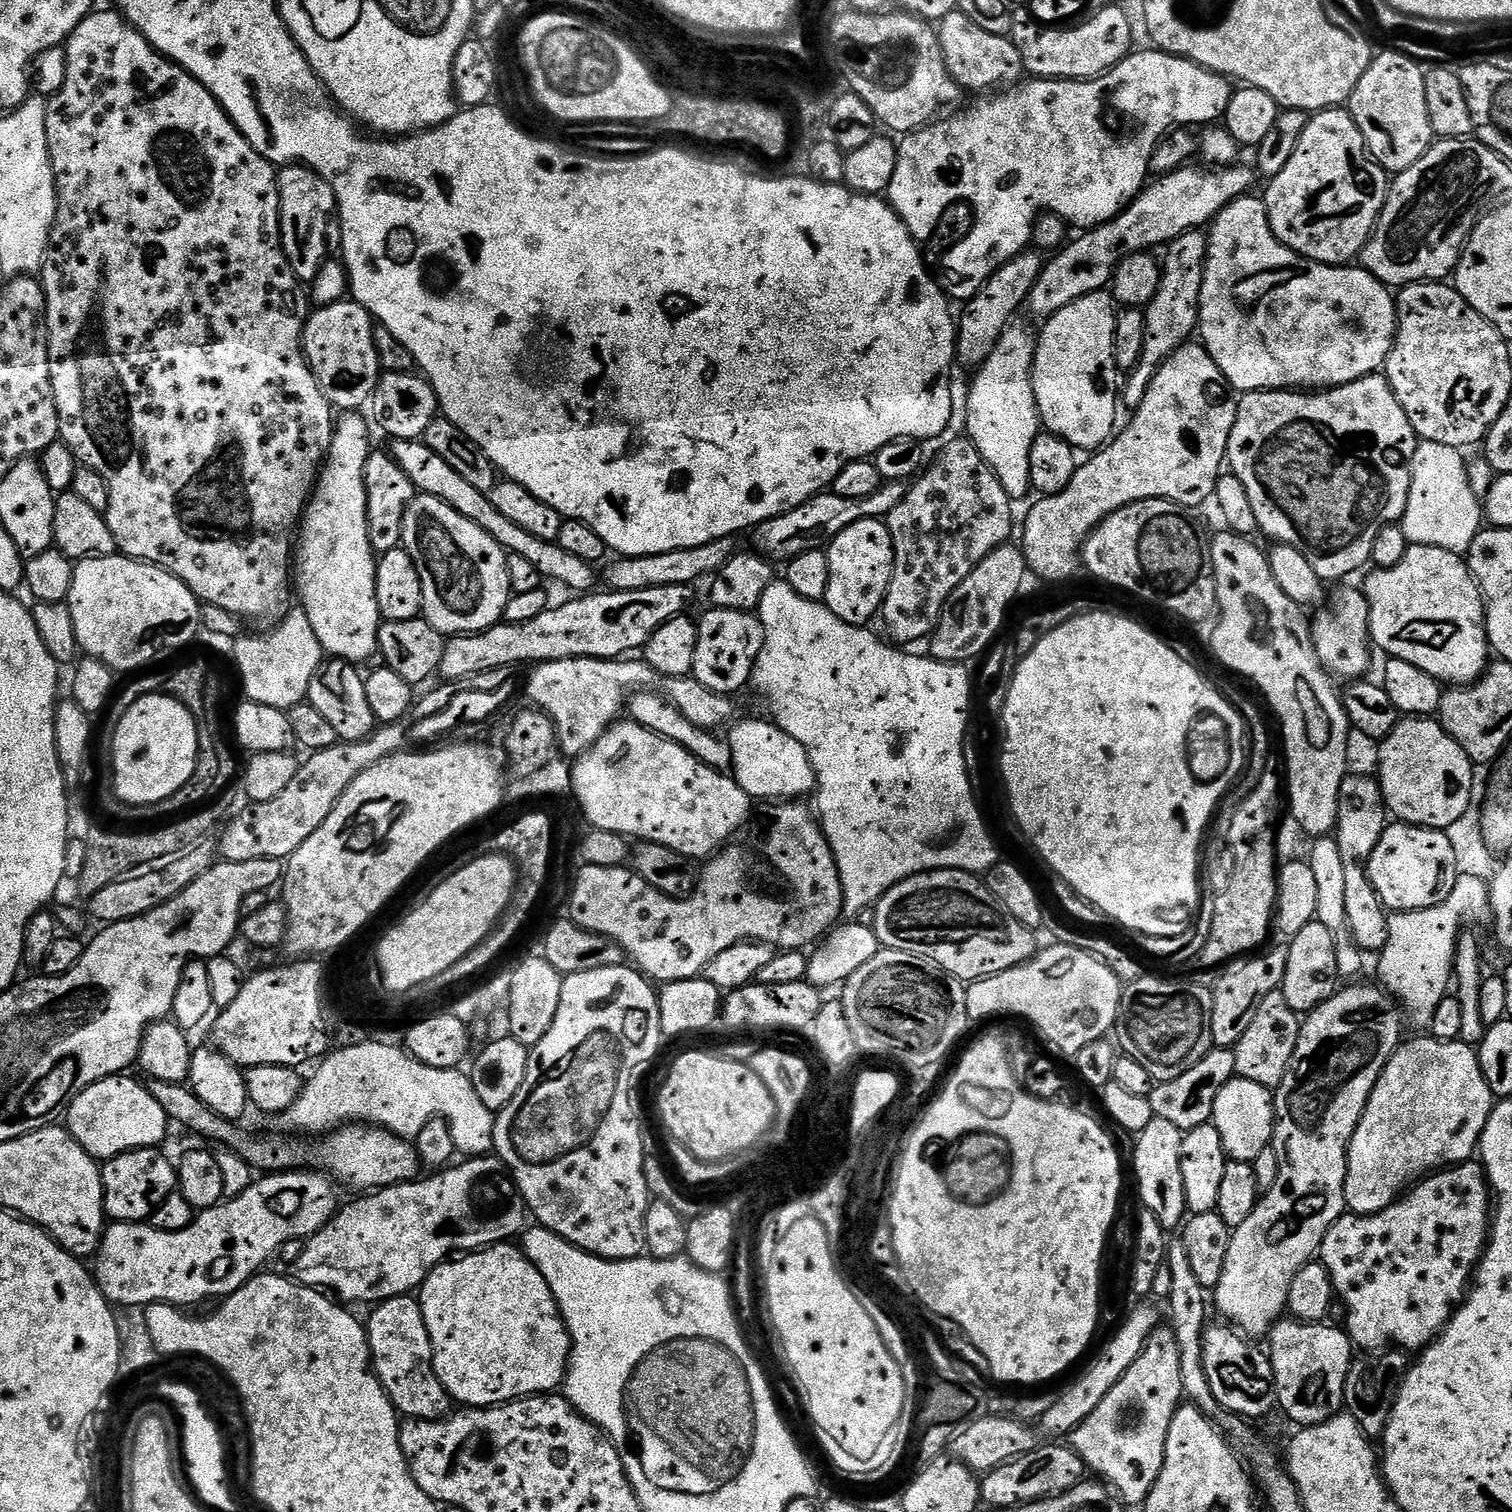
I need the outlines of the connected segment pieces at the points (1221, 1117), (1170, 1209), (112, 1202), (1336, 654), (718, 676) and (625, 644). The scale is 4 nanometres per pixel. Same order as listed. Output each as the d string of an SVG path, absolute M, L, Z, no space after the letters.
M1239 1078L1226 1082L1226 1086L1218 1090L1218 1098L1214 1098L1210 1123L1218 1130L1218 1138L1222 1138L1224 1153L1229 1160L1252 1163L1258 1158L1258 1154L1262 1154L1262 1150L1270 1147L1276 1135L1276 1101L1273 1089Z
M1153 1116L1150 1126L1135 1137L1136 1149L1132 1152L1132 1172L1136 1175L1136 1188L1140 1191L1143 1207L1166 1230L1179 1229L1186 1219L1188 1203L1186 1186L1182 1186L1182 1142L1185 1132L1166 1118Z
M139 1148L103 1161L100 1177L104 1187L104 1214L112 1222L144 1222L168 1195L177 1191L177 1165L156 1148Z
M1356 587L1338 589L1333 596L1331 593L1330 604L1331 600L1332 608L1321 607L1317 611L1321 612L1316 617L1311 617L1312 641L1325 672L1333 677L1345 676L1345 681L1355 682L1361 679L1365 675L1364 671L1371 666L1372 652L1374 653L1368 630L1368 599L1365 598L1363 591Z
M709 607L704 617L699 617L698 646L694 650L692 676L712 692L733 694L752 678L752 667L764 649L764 628L759 615L732 609Z
M687 584L682 586L658 586L646 590L630 590L629 592L613 592L611 590L593 591L579 598L568 598L565 604L550 606L538 618L530 618L521 624L501 622L492 628L471 634L456 634L444 645L439 675L445 681L471 681L474 676L482 676L485 672L500 672L511 664L528 664L535 666L550 660L577 660L580 656L589 656L591 660L615 660L627 657L635 650L643 649L644 643L670 618L681 615L684 608L692 600L693 589Z

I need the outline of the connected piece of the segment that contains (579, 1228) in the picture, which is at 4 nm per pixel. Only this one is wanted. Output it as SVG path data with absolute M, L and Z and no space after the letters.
M619 964L602 970L586 970L564 976L562 998L558 998L558 1014L554 1014L554 1026L546 1030L546 1038L538 1042L528 1053L526 1078L522 1078L522 1087L506 1106L495 1113L496 1125L493 1130L495 1155L509 1172L512 1181L524 1199L527 1211L536 1215L535 1223L548 1228L566 1242L578 1246L603 1260L635 1260L645 1255L644 1215L650 1203L650 1193L644 1173L644 1136L640 1133L640 1120L636 1117L636 1108L632 1105L632 1075L639 1070L640 1064L648 1064L660 1048L662 1033L660 1030L660 1001L655 987L635 967Z

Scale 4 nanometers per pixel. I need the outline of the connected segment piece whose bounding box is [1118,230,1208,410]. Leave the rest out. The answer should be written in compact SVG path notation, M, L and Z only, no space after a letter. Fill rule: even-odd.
M1207 231L1187 232L1174 238L1163 249L1160 285L1144 308L1146 318L1146 338L1142 342L1142 358L1139 364L1127 373L1125 384L1118 400L1128 410L1140 405L1154 374L1169 360L1177 350L1193 339L1192 331L1200 320L1202 297L1204 295L1204 267L1208 261ZM1124 388L1124 392L1123 392Z

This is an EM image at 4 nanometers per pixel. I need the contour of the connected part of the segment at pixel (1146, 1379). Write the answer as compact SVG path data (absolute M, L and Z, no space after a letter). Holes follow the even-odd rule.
M1158 1326L1153 1330L1142 1354L1138 1354L1130 1370L1124 1372L1118 1382L1114 1382L1112 1390L1117 1397L1120 1395L1123 1399L1109 1412L1104 1412L1104 1404L1094 1406L1094 1414L1090 1414L1090 1418L1083 1420L1070 1433L1070 1446L1076 1451L1078 1458L1082 1458L1085 1469L1089 1473L1097 1472L1101 1476L1097 1477L1105 1485L1111 1486L1115 1495L1125 1505L1142 1506L1154 1482L1158 1482L1158 1474L1162 1474L1166 1458L1166 1434L1170 1434L1167 1422L1161 1423L1160 1428L1152 1428L1156 1424L1152 1408L1169 1404L1169 1409L1175 1410L1185 1399L1182 1386L1182 1354L1178 1350L1178 1338L1174 1338L1171 1327ZM1128 1406L1136 1406L1140 1412L1134 1410L1132 1414L1122 1416ZM1134 1414L1142 1416L1132 1418ZM1122 1422L1124 1426L1120 1426Z

